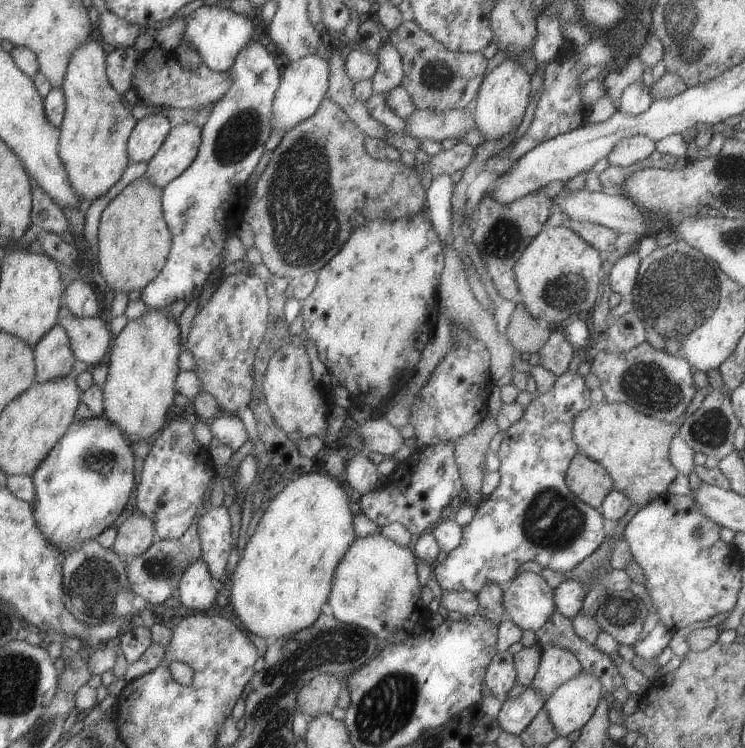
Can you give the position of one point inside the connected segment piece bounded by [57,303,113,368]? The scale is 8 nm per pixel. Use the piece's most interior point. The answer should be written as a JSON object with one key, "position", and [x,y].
{"position":[90,338]}

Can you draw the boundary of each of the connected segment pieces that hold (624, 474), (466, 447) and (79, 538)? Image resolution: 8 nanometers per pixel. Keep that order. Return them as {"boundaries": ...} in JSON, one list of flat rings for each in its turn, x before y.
{"boundaries":[[[705,388,697,390,685,414,671,424,639,414,627,404,595,399,589,408,573,416,573,440,578,452,601,464,612,478,613,487,623,492,637,508,641,508,655,497,663,496,669,483,677,476,677,470,669,464,667,458,670,440,677,435,685,416,689,416,701,405,706,393]],[[483,418,465,436,452,440,454,460,470,506,477,507,477,504,484,499,479,490,481,490,481,482,486,473,485,454,489,452,489,441,498,431,493,418]],[[103,417,74,420,32,472,30,477,35,492,31,502,33,520,41,534,45,536,45,540,49,540,49,544,53,544,61,555,65,554,65,550,79,546,85,540,93,540,103,530,109,528,123,510,123,506,127,504,129,494,135,487,133,482,135,458,130,444,119,432,119,428]]]}

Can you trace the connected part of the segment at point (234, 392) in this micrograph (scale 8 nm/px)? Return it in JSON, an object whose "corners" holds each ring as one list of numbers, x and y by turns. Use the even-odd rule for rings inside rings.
{"corners":[[245,270,223,276,213,294,196,308,191,330,183,342,183,349,193,354,194,372,199,378,201,391,213,396,221,413,236,414,251,400,253,388,253,360,257,347,267,330,268,298,265,281,247,274]]}

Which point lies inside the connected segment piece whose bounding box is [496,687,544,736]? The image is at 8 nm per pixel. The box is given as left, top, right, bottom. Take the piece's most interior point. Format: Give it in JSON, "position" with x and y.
{"position":[515,713]}

